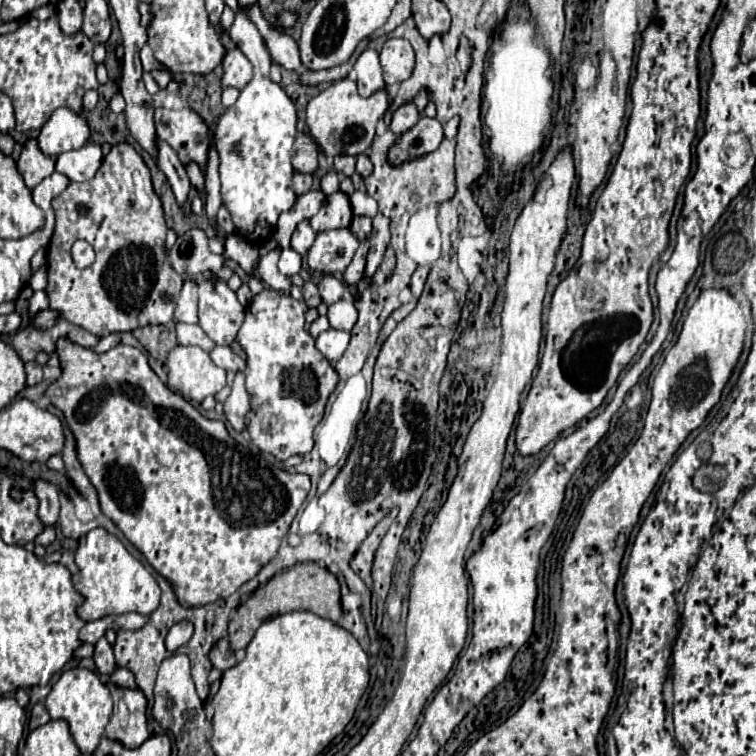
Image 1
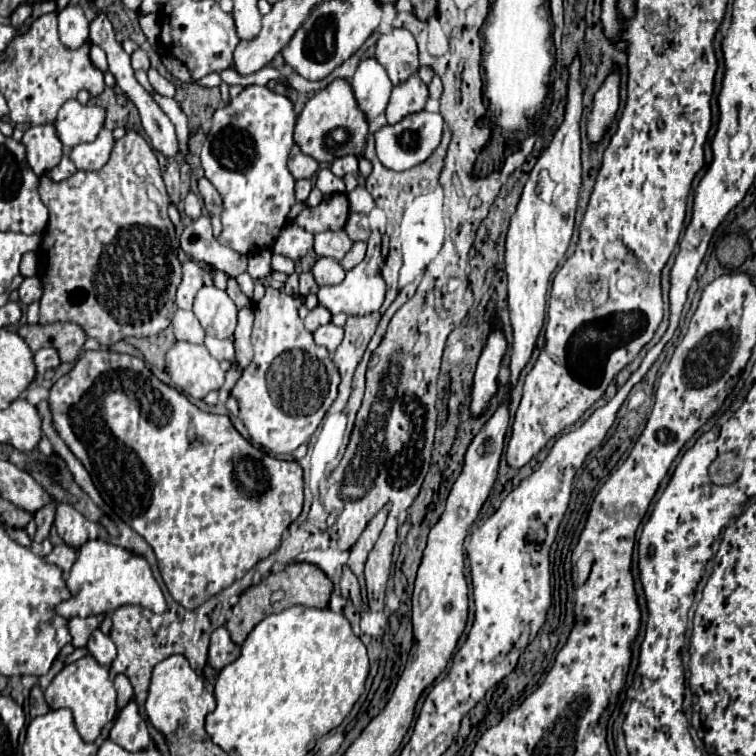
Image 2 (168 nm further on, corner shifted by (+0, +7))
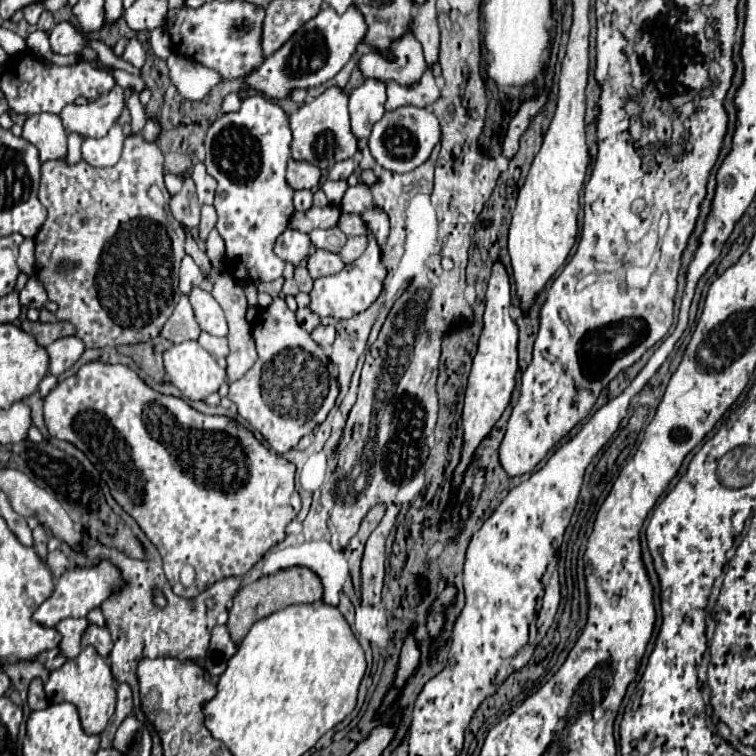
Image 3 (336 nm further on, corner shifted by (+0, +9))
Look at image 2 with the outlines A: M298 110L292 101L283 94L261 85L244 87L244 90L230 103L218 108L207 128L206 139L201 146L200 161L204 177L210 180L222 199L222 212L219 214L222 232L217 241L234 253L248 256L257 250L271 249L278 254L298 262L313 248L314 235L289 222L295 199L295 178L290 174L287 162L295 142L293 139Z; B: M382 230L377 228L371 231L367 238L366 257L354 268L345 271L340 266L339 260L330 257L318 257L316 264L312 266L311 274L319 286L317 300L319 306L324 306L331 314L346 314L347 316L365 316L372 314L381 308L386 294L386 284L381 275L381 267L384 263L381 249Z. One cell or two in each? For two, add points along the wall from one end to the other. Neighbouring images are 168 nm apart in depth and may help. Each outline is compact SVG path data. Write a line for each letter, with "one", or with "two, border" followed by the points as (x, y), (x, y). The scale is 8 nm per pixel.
A: two, border (289, 222), (277, 233), (277, 236), (271, 243), (271, 248)
B: two, border (345, 271), (344, 276), (338, 283), (319, 287)

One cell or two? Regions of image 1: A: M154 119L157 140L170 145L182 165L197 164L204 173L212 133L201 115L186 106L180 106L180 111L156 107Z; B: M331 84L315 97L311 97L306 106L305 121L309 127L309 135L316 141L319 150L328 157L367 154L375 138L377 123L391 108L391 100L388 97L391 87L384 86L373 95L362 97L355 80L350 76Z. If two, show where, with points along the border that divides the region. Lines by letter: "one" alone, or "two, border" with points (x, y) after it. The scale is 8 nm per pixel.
A: one
B: one

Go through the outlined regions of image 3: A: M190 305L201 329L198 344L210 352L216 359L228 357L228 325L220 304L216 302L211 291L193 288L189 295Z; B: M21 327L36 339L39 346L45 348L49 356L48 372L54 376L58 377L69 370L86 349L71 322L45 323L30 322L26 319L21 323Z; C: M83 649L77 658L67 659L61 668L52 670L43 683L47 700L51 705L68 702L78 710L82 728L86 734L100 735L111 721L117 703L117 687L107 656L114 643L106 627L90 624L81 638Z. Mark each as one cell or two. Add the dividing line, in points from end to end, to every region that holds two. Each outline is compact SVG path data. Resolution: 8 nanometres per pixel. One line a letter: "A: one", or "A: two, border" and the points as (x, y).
A: two, border (201, 331), (214, 335), (226, 337)
B: two, border (76, 335), (67, 335), (55, 339), (45, 349)
C: two, border (83, 647), (90, 645), (106, 659)

